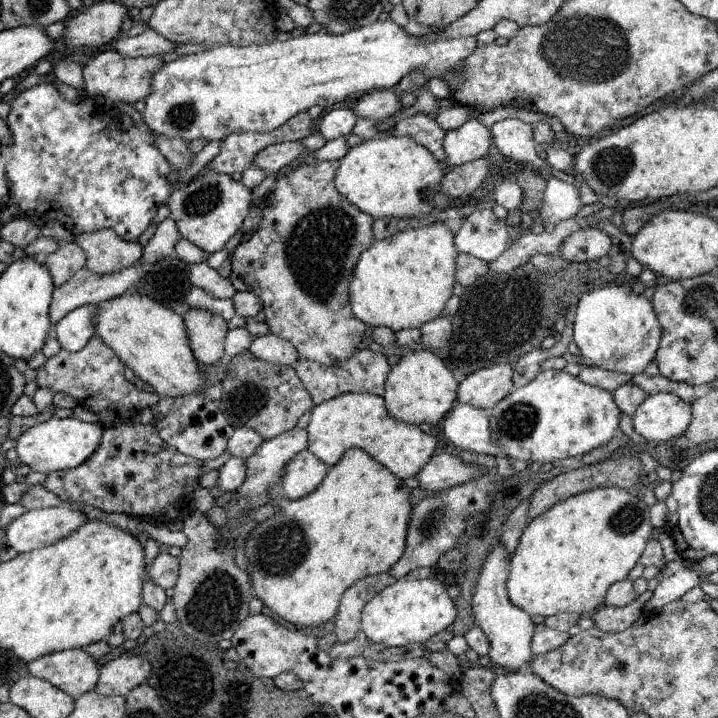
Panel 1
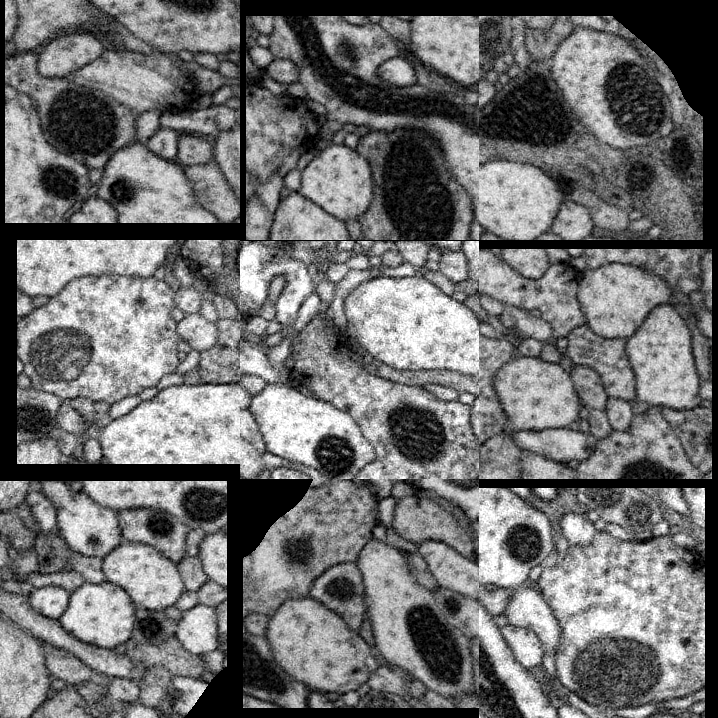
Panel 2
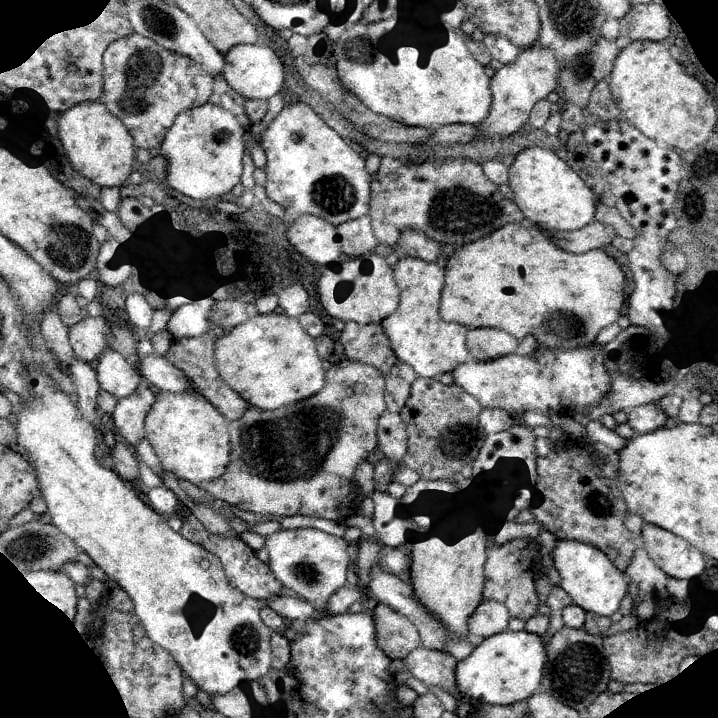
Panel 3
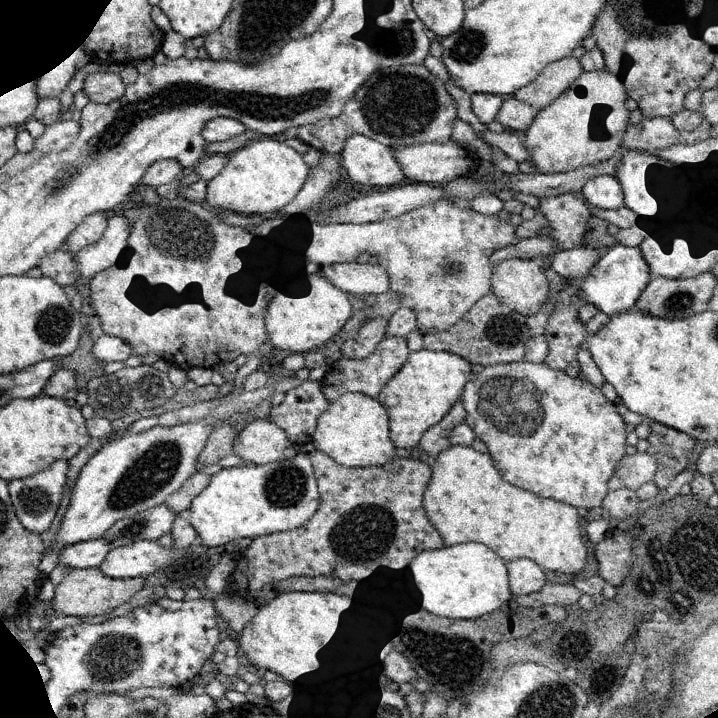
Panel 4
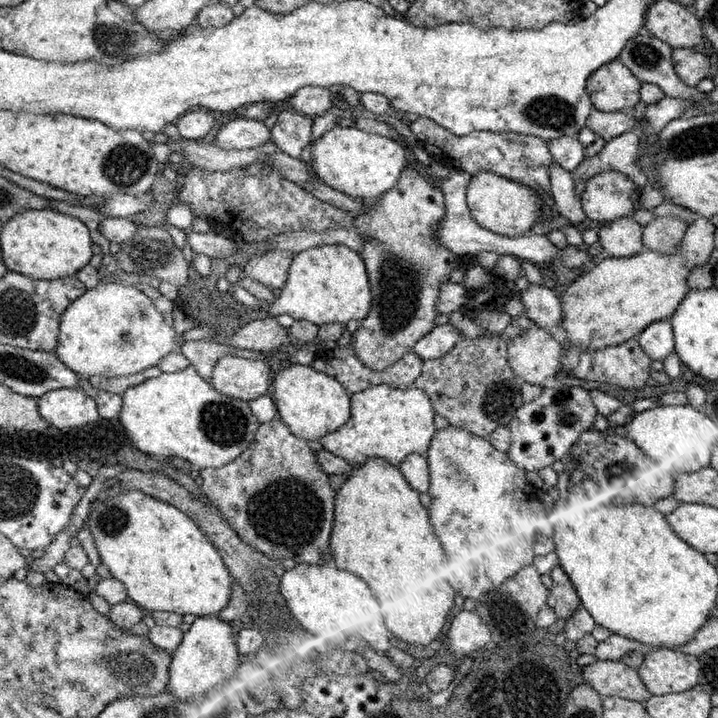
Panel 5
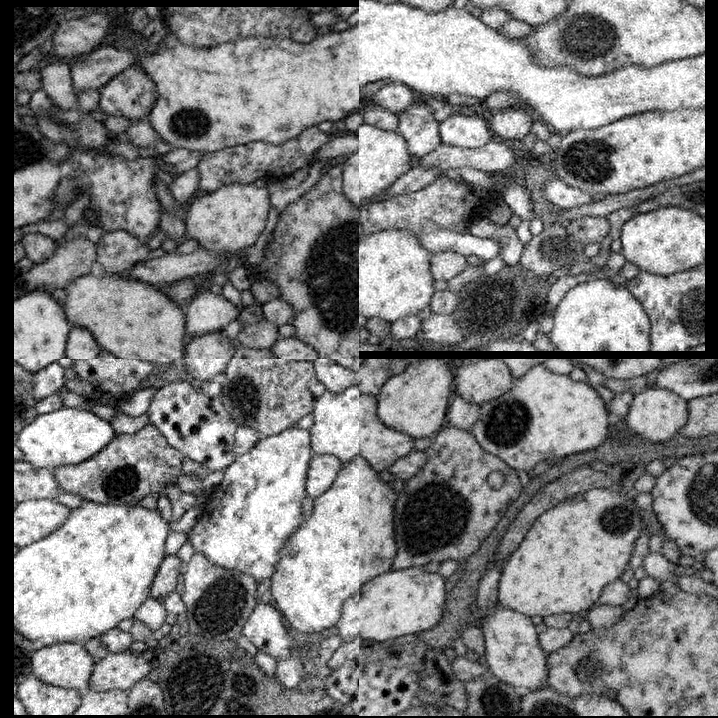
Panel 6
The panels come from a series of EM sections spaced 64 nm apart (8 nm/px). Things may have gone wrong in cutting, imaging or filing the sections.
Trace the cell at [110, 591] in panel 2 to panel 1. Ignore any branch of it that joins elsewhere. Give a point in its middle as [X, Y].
[18, 316]

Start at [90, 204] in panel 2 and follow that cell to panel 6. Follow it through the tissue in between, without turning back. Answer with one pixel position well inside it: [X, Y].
[133, 95]

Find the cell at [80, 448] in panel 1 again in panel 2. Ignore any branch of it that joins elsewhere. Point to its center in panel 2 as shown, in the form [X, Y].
[149, 577]

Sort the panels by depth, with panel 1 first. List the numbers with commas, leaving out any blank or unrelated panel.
1, 3, 6, 5, 4, 2

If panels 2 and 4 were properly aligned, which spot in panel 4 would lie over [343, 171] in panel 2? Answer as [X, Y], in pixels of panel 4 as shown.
[198, 15]

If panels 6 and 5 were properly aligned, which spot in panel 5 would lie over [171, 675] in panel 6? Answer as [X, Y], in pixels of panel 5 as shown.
[553, 684]

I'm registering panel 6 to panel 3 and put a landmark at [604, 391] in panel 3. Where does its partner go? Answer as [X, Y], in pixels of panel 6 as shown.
[218, 548]

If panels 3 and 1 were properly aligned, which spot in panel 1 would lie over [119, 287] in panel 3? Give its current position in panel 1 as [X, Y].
[545, 191]

